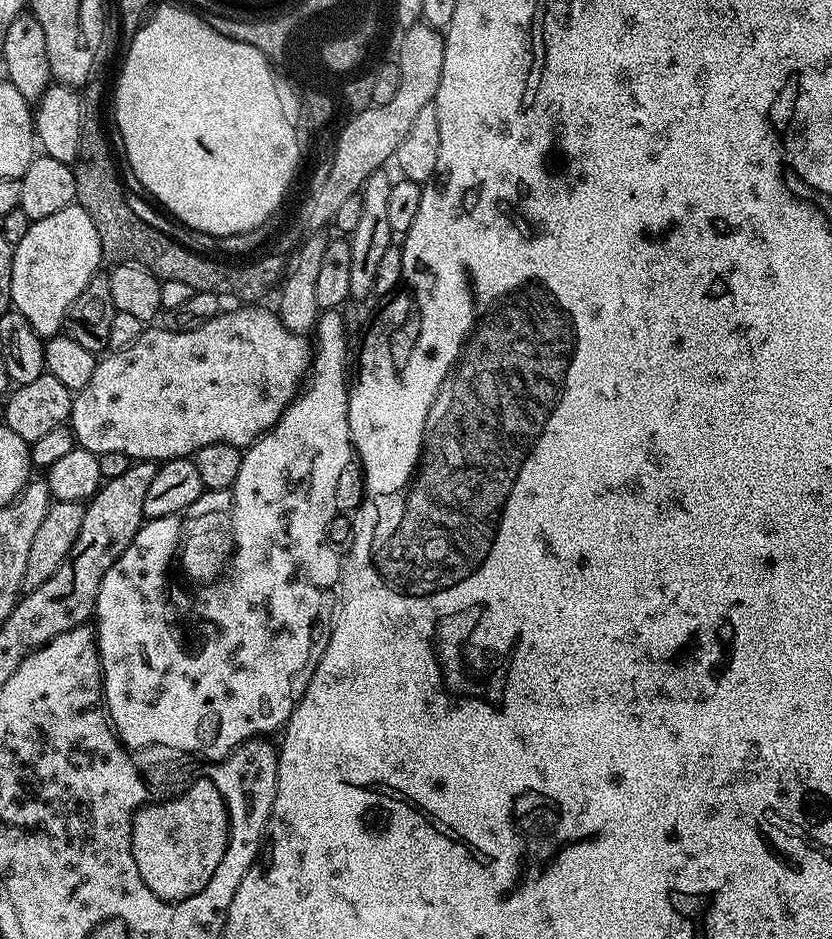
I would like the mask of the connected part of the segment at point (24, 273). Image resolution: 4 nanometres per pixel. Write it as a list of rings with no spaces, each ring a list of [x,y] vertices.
[[[73,202],[50,214],[50,218],[33,220],[30,230],[26,230],[26,238],[14,246],[12,253],[13,309],[20,312],[42,338],[57,335],[65,327],[66,317],[71,313],[78,294],[82,294],[90,278],[97,275],[99,264],[102,264],[102,253],[98,230],[94,230],[94,222],[90,222],[90,214],[86,214],[81,204]]]

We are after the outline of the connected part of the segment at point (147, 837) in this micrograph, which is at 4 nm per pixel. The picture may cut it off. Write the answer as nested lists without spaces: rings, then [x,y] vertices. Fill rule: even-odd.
[[[211,778],[205,780],[196,780],[188,789],[181,791],[179,794],[171,798],[162,799],[156,808],[148,808],[140,813],[139,820],[136,821],[136,833],[132,841],[132,853],[134,854],[134,862],[138,874],[142,875],[144,866],[148,866],[148,856],[144,856],[144,852],[154,854],[154,858],[164,858],[168,862],[164,862],[164,866],[160,870],[170,872],[172,878],[168,878],[168,884],[172,886],[164,886],[158,890],[164,890],[168,894],[168,902],[172,902],[172,894],[182,894],[182,900],[190,898],[194,894],[204,888],[206,882],[210,882],[210,878],[216,870],[218,870],[218,862],[222,860],[222,853],[218,852],[218,846],[222,850],[226,850],[230,837],[230,808],[226,803],[223,794],[218,790],[218,786],[214,784]],[[194,822],[214,822],[214,832],[186,832],[186,824],[194,824]],[[204,836],[212,836],[222,838],[222,842],[214,842],[214,846],[200,842],[206,840]],[[176,844],[184,844],[184,846],[176,846]],[[178,848],[198,848],[196,852],[180,852]],[[190,856],[190,860],[188,860]]]

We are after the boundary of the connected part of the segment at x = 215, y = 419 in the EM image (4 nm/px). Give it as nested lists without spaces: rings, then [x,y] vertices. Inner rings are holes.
[[[236,306],[233,312],[221,311],[220,315],[210,318],[210,322],[198,326],[198,330],[171,332],[152,326],[141,332],[139,338],[129,348],[109,351],[103,357],[105,360],[101,359],[97,363],[94,374],[90,374],[90,382],[86,382],[86,386],[75,393],[72,401],[70,427],[76,435],[77,445],[97,454],[121,452],[136,462],[142,460],[163,462],[191,457],[198,450],[202,450],[202,446],[210,446],[211,444],[229,444],[244,450],[247,449],[249,444],[260,439],[265,432],[269,432],[271,428],[275,427],[276,423],[280,421],[280,416],[296,400],[306,377],[309,375],[310,365],[314,360],[314,348],[313,345],[312,348],[308,345],[307,339],[309,337],[307,335],[292,332],[273,309],[271,312],[268,308],[256,307],[260,306]]]

